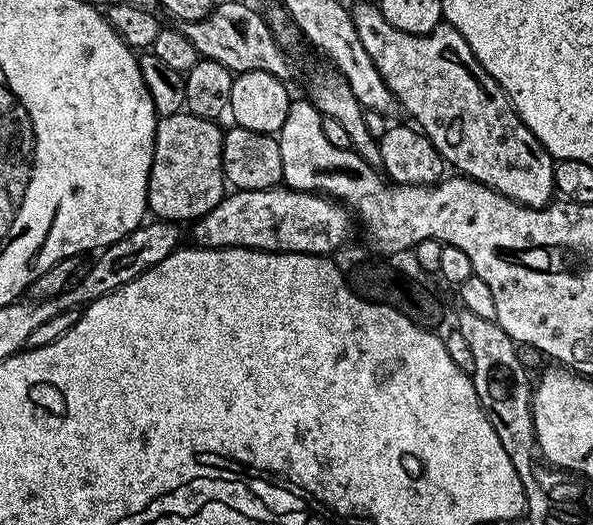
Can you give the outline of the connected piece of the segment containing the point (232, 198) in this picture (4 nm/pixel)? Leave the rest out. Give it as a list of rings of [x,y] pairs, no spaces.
[[[279,185],[277,187],[269,187],[268,189],[260,189],[259,191],[234,191],[223,197],[216,205],[216,209],[212,209],[204,217],[193,220],[192,226],[188,231],[195,244],[199,247],[247,247],[253,251],[291,251],[292,253],[300,253],[301,255],[325,255],[333,256],[333,251],[338,251],[346,243],[346,238],[350,235],[350,219],[352,223],[352,215],[349,210],[341,202],[335,201],[333,198],[325,195],[319,195],[313,191],[293,191],[291,187]]]

